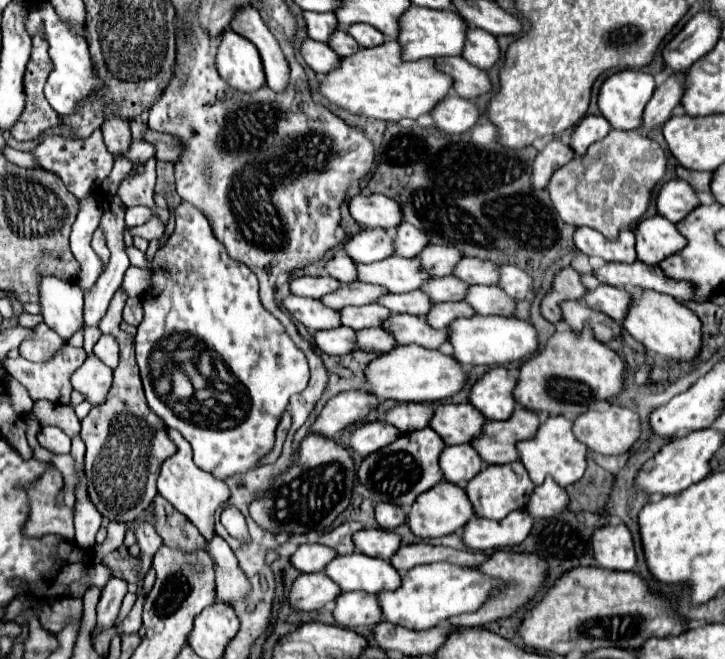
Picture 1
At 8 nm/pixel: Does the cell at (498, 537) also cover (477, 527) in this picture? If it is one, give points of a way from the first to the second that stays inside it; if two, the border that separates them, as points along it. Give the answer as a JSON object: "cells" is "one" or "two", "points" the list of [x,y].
{"cells":"one","points":[[486,531]]}

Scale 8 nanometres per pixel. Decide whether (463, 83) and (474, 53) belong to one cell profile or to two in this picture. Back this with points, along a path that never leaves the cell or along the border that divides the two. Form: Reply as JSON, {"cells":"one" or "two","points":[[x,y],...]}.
{"cells":"two","points":[[462,56],[466,60],[468,60],[470,64],[473,64],[474,66],[477,66],[478,68],[481,68],[482,70],[486,71]]}

